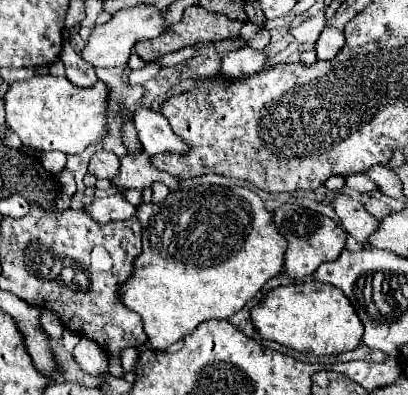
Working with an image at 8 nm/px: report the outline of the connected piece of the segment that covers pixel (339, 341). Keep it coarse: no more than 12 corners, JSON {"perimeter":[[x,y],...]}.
{"perimeter":[[273,288],[263,338],[313,356],[355,350],[363,324],[339,288]]}

